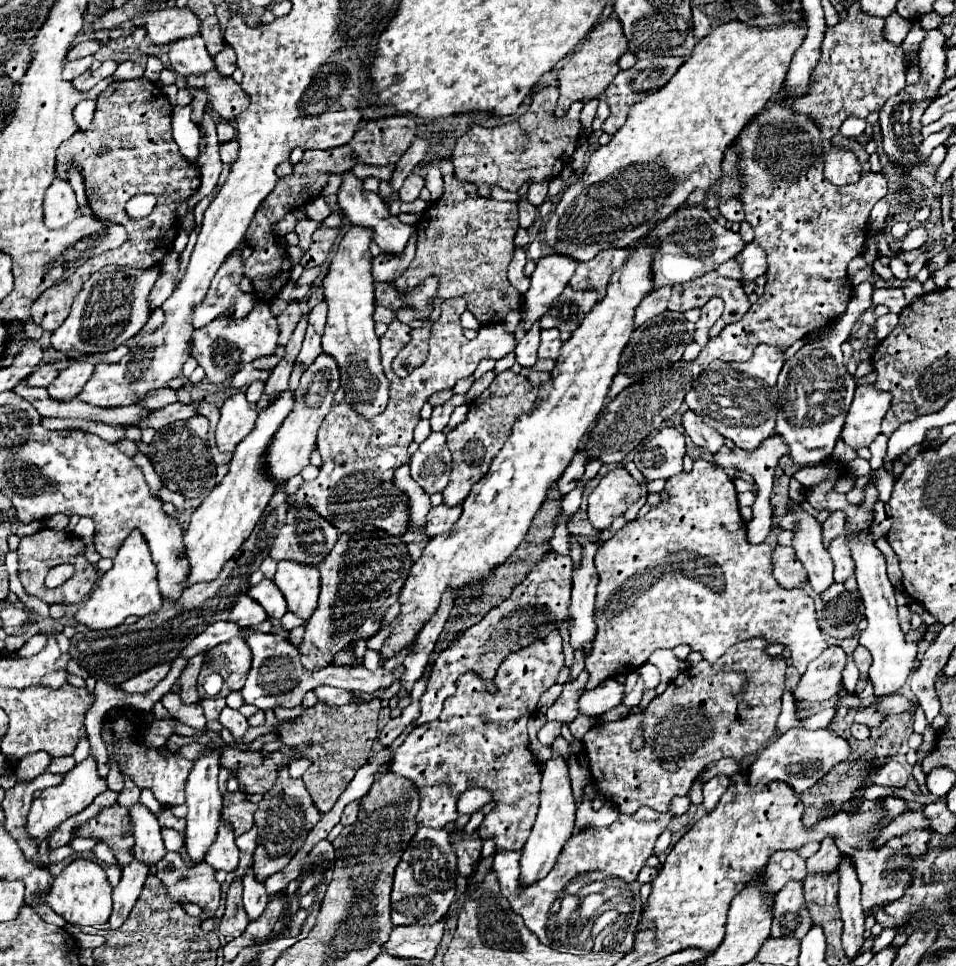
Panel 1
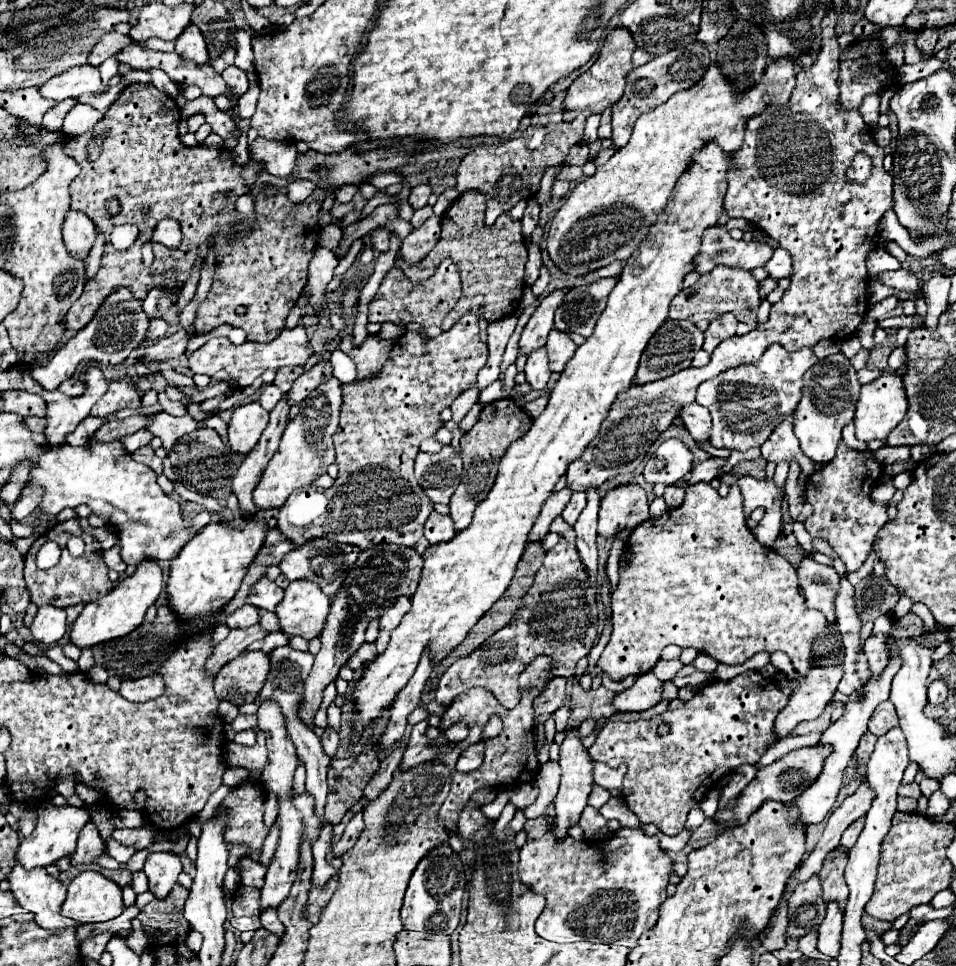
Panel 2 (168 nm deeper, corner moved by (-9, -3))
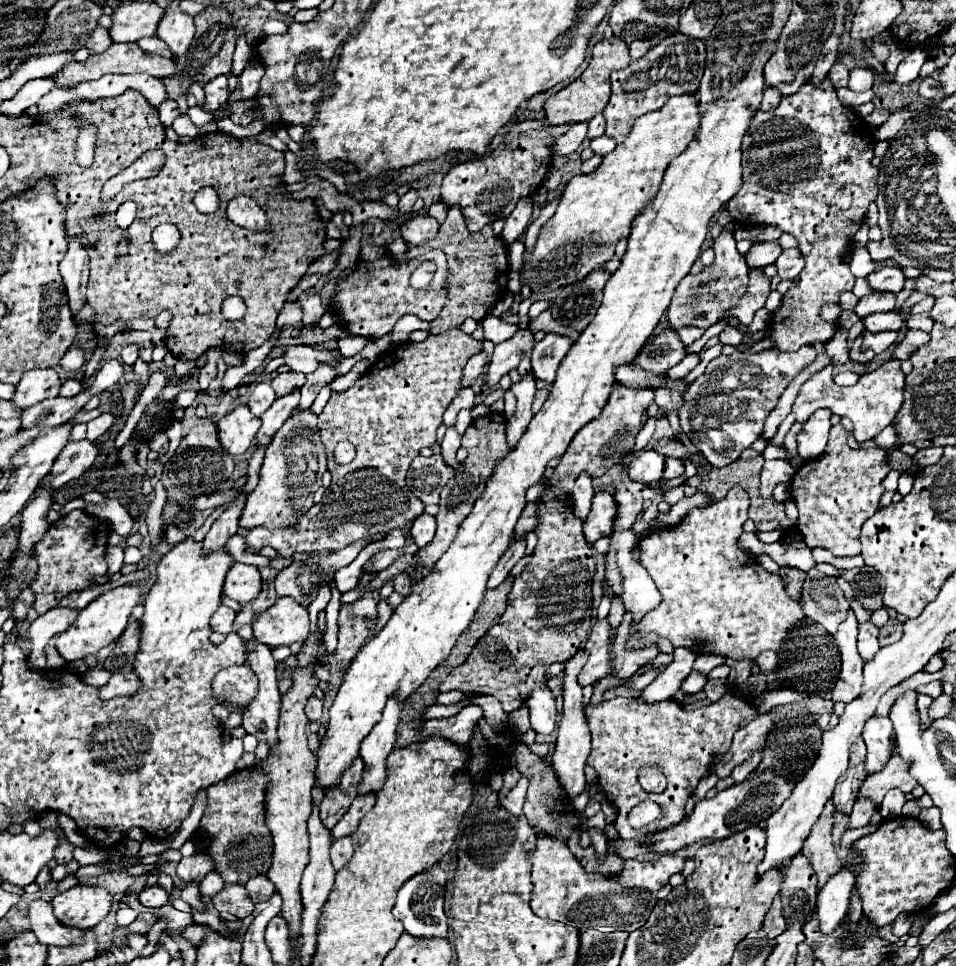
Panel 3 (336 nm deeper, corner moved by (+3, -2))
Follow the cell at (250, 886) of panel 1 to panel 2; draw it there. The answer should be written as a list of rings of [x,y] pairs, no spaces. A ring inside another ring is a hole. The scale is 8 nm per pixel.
[[[266,910],[260,914],[260,922],[262,922],[262,928],[270,930],[272,934],[276,936],[284,936],[284,924],[278,920],[278,914],[274,910]]]

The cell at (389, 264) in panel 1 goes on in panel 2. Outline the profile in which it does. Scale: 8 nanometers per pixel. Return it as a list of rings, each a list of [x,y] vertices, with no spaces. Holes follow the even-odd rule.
[[[430,216],[420,228],[414,228],[404,240],[400,254],[408,262],[420,262],[440,240],[440,216]]]

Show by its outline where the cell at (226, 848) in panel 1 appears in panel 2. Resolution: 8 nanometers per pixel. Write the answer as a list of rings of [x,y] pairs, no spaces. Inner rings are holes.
[[[240,858],[238,870],[240,870],[240,876],[242,876],[242,884],[244,886],[252,886],[252,888],[258,888],[258,890],[264,886],[266,866],[256,864],[250,858]]]

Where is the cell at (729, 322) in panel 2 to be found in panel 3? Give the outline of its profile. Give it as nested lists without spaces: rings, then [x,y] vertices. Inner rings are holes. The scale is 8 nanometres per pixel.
[[[724,327],[724,331],[720,333],[720,341],[724,341],[724,343],[728,343],[728,345],[740,345],[740,341],[742,341],[742,333],[738,331],[738,329],[734,329],[734,327]]]

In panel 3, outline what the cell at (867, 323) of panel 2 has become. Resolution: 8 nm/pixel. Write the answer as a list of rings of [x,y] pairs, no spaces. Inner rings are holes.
[[[858,335],[852,343],[852,349],[850,349],[850,359],[852,361],[862,361],[862,363],[868,363],[872,357],[874,357],[874,351],[872,349],[864,349],[864,337]]]

